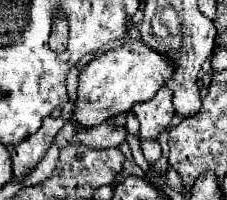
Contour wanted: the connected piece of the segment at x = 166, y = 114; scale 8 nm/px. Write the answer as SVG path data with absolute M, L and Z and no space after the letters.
M161 86L161 90L151 100L135 104L133 114L141 122L141 140L155 140L175 116L171 90Z

